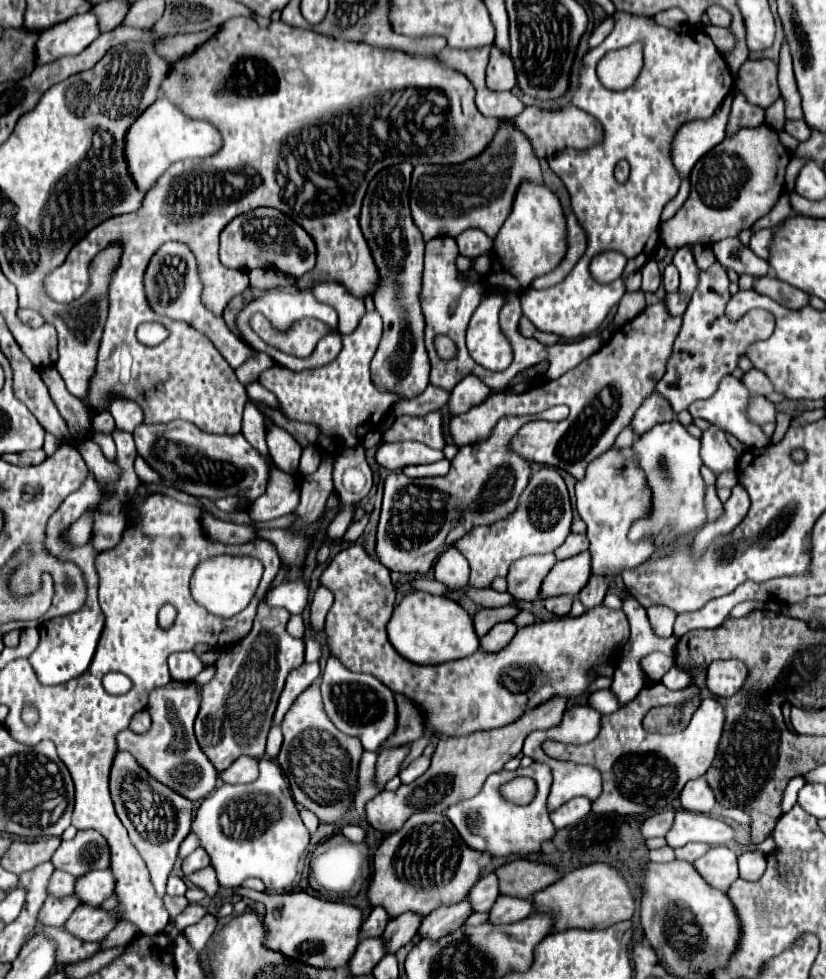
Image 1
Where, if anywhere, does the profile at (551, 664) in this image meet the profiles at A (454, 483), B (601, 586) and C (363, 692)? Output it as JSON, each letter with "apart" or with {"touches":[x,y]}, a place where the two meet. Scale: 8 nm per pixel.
{"A":{"touches":[382,564]},"B":{"touches":[595,606]},"C":{"touches":[363,673]}}

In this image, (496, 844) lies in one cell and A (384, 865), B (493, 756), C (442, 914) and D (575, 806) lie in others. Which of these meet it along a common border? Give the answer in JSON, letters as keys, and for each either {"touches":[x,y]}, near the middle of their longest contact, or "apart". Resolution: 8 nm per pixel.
{"A":{"touches":[461,836]},"B":{"touches":[476,793]},"C":"apart","D":{"touches":[551,821]}}

